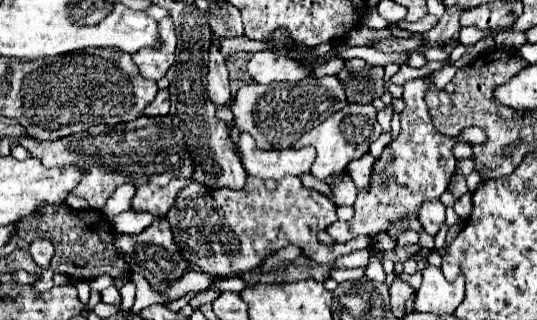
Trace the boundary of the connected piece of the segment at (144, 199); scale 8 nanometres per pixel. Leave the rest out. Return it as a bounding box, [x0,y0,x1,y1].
[131,180,187,216]

